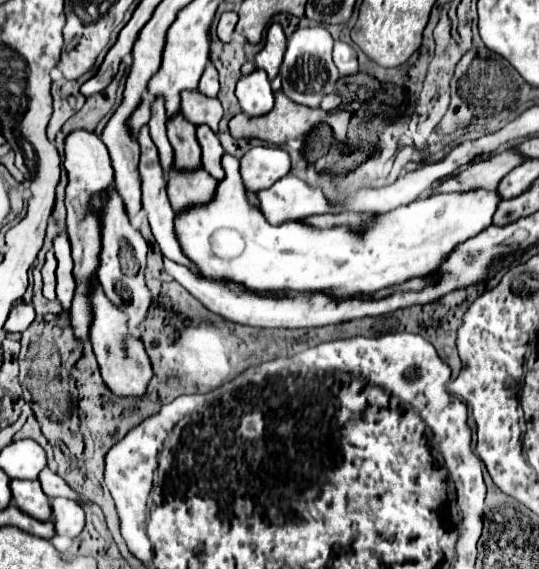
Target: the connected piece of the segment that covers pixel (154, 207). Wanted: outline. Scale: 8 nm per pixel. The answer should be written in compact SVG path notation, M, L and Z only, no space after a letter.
M143 125L143 131L139 131L139 147L141 147L141 159L139 159L139 173L141 173L141 189L143 189L143 209L147 211L147 217L149 217L149 223L151 223L151 229L153 229L153 237L157 241L157 245L161 247L163 255L167 255L171 261L175 263L183 263L191 269L195 269L195 265L183 255L181 247L179 247L179 241L177 241L177 235L175 235L175 229L173 229L173 219L175 219L175 211L167 199L167 193L165 193L165 173L161 169L161 163L159 163L159 153L157 153L157 147L155 143L151 141L149 137L149 127Z

